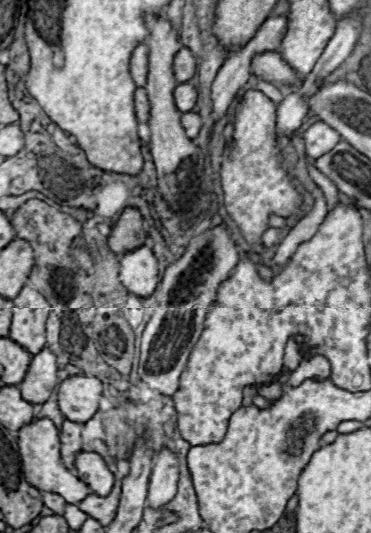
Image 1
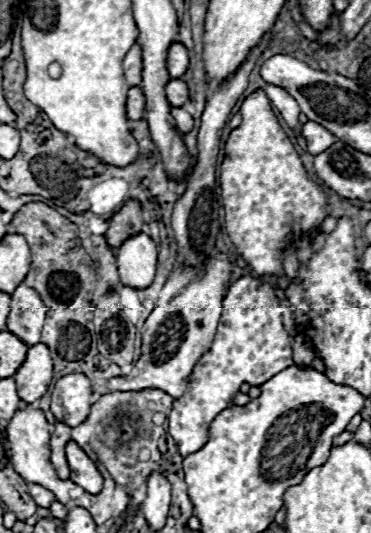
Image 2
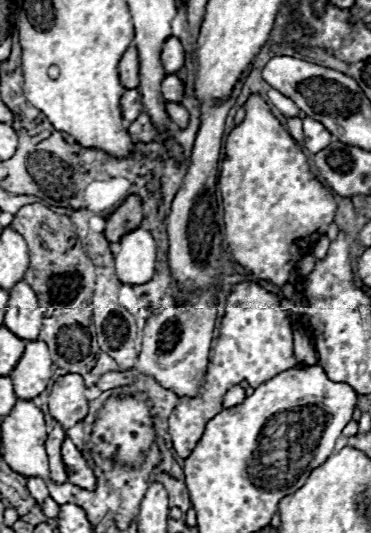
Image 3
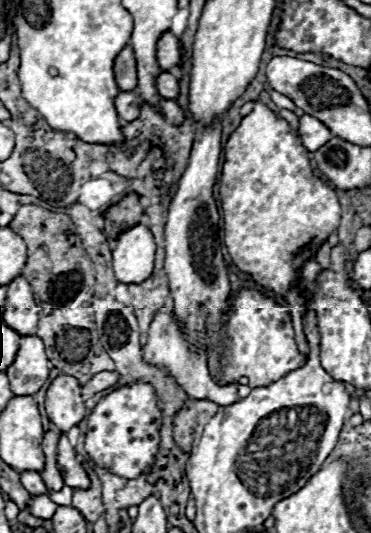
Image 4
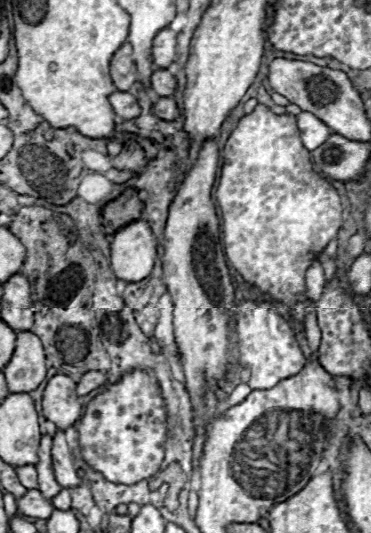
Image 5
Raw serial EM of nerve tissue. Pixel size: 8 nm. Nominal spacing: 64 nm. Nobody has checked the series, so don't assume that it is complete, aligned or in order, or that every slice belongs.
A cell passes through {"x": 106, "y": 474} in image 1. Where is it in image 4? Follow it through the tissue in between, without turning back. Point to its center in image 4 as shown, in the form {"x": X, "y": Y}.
{"x": 75, "y": 476}

